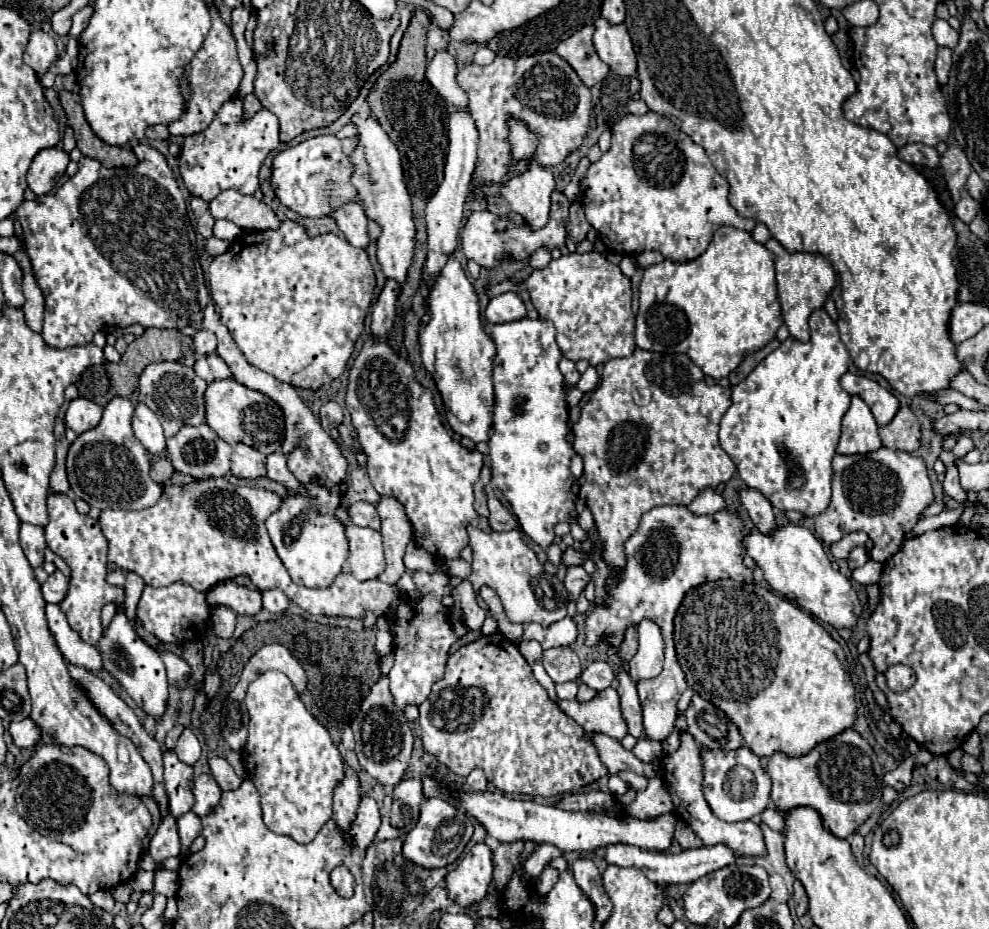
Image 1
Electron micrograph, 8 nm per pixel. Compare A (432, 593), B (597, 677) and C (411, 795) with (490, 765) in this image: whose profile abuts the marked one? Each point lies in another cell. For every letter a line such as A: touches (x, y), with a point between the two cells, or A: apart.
A: touches (435, 681)
B: apart
C: apart

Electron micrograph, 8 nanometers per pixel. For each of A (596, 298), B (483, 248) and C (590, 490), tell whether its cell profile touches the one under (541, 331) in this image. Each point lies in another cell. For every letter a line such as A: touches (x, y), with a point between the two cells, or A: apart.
A: touches (555, 334)
B: apart
C: touches (572, 444)

